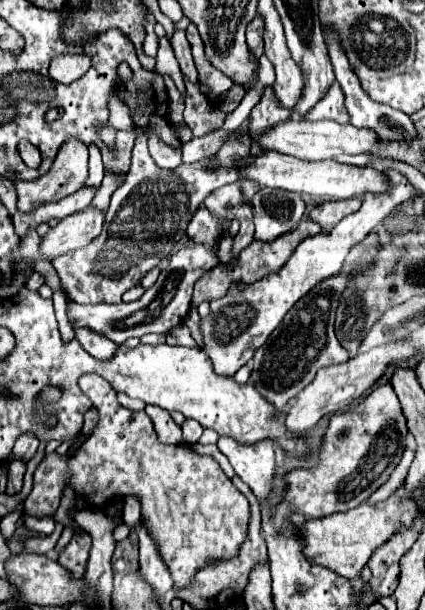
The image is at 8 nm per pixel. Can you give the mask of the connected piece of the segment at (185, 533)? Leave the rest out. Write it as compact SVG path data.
M82 375L78 383L98 409L100 421L76 455L44 455L34 471L34 487L24 501L24 511L54 515L66 487L82 495L84 505L90 509L100 509L114 497L138 497L142 525L156 541L158 553L174 579L174 591L194 583L194 575L202 567L238 555L238 547L248 535L250 507L216 459L196 453L194 445L160 443L146 411L122 407L112 385L100 375Z

